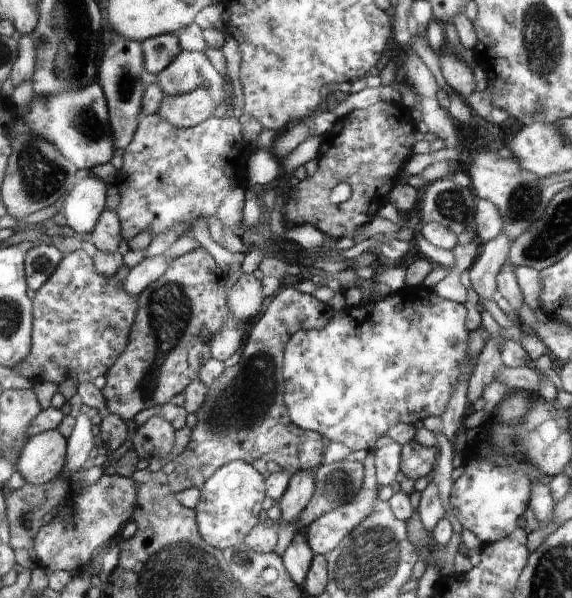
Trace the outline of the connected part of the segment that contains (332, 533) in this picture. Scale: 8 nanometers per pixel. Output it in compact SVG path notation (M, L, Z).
M370 448L368 455L364 458L362 487L356 494L356 497L351 502L322 514L322 516L316 518L316 520L304 530L306 543L314 554L317 553L318 555L326 556L332 553L347 535L350 535L361 523L373 515L373 511L375 510L374 502L376 502L376 496L378 496L381 487L379 483L376 482L377 472L374 454L375 449Z

